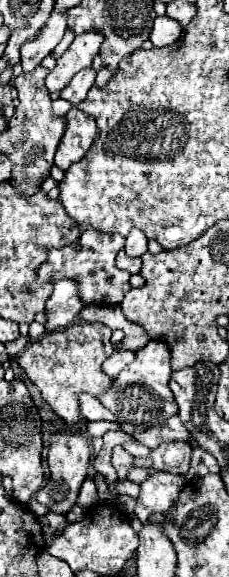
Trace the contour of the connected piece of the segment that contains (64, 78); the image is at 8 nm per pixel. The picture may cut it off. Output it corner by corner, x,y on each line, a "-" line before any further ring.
84,32
74,38
70,48
56,60
54,70
46,76
46,88
60,92
72,80
74,74
92,66
92,58
98,54
104,36
100,32

